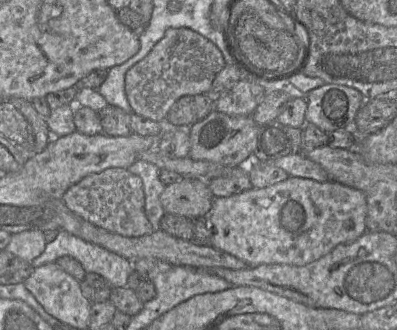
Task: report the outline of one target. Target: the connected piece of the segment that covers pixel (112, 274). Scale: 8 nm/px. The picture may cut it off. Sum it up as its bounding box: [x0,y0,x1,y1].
[31,229,133,288]

